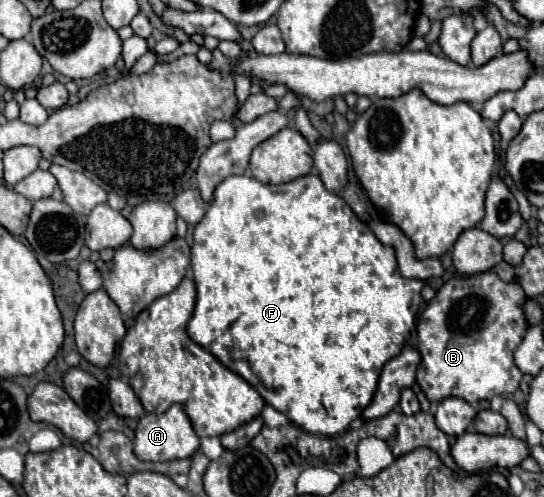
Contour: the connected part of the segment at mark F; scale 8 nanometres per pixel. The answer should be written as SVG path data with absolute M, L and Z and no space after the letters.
M307 174L301 176L293 182L287 184L261 184L253 176L229 176L225 178L213 196L213 202L207 206L207 212L203 220L195 226L193 232L193 248L191 248L191 266L195 274L195 284L197 284L197 304L195 312L187 324L187 334L189 338L211 352L225 368L231 372L239 374L243 380L247 380L261 396L263 400L285 414L289 422L301 426L309 434L323 434L323 436L337 436L347 432L349 424L357 420L363 410L369 406L377 380L381 374L381 368L387 360L397 356L415 330L419 310L421 310L421 288L425 286L421 280L403 278L397 272L397 262L395 262L395 250L391 246L383 246L377 236L371 232L367 224L363 224L353 210L341 200L341 196L329 192L321 178L317 174Z

